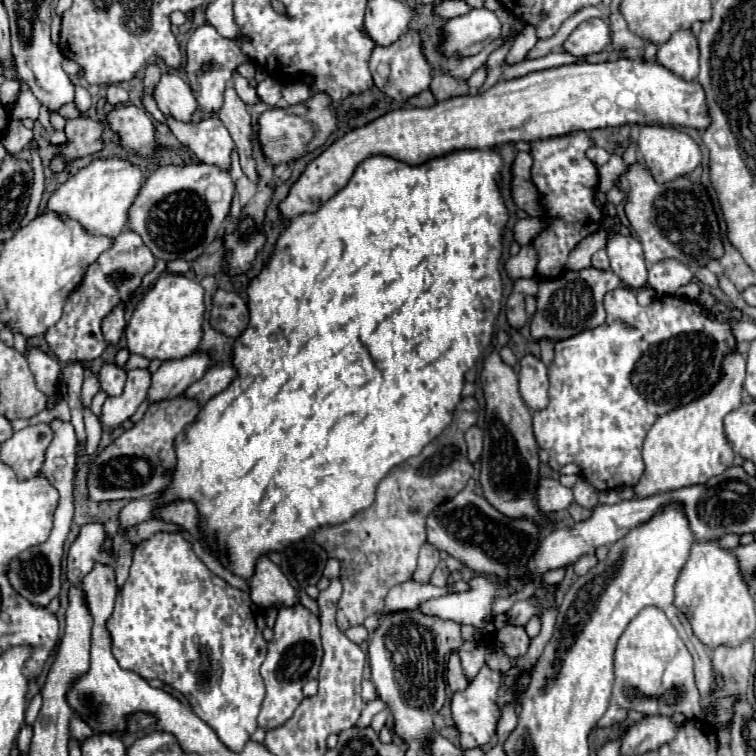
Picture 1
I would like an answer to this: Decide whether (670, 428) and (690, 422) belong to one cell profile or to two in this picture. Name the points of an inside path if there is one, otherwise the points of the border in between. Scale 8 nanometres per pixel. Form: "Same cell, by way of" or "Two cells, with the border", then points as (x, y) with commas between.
Same cell, by way of (683, 431)

